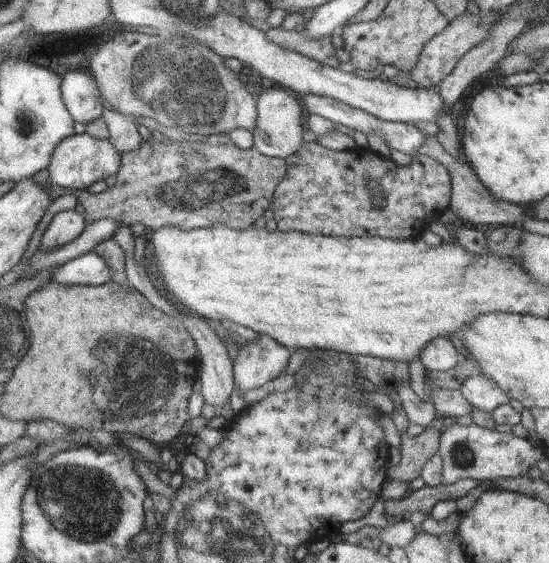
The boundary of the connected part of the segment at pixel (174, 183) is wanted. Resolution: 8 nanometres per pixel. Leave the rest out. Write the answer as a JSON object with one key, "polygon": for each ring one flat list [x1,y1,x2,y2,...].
{"polygon":[[212,134,206,135,206,138,201,141,176,141,168,140,168,138,163,138,162,141,158,141,154,138,146,139,141,138,140,148,136,150,128,150,128,152,120,153,120,167,118,167,118,172,116,172,116,180,110,188,100,193,90,193,86,189,80,190,70,190,70,188,62,188,62,186,52,186,47,185,47,194,52,199,56,199,63,194,74,194,77,200,78,209,82,211,83,218,86,221,92,223,94,220,102,219,112,219,119,221,121,224,126,224,128,226,134,225,135,223,140,223,144,225,146,232,157,230,162,226,174,226,179,230,192,230,194,228,207,228,208,226,228,226,232,230,245,230,248,226,251,226,253,222,262,214,264,211,269,209,270,202,272,201,273,192,275,191,275,186,280,182,280,179,286,174,285,171,285,159,276,157,267,157,264,154,260,154,258,149,254,146,246,148,238,148,231,140,228,134]]}

